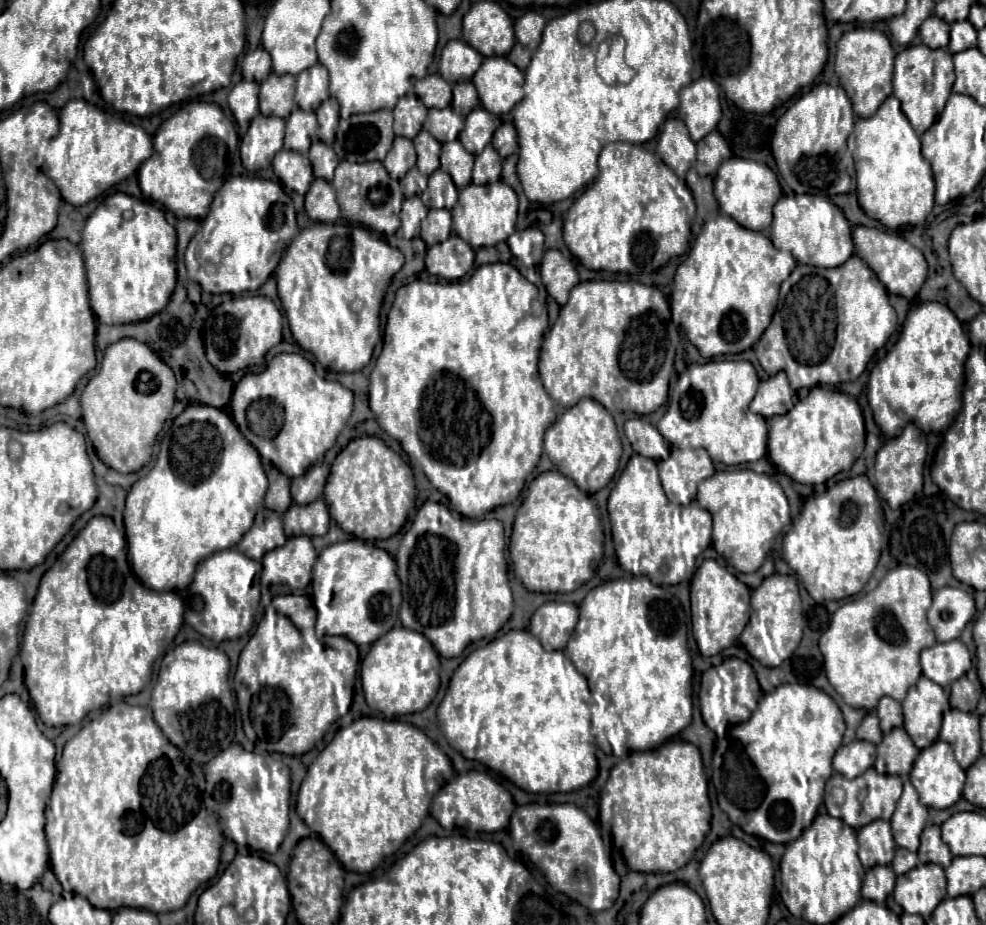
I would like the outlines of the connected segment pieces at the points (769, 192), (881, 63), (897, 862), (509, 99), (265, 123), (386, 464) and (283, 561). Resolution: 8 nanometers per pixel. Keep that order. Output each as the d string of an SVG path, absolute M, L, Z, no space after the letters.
M729 158L719 166L719 172L715 176L715 198L721 212L731 216L737 224L749 230L767 230L773 222L773 206L779 196L781 186L775 172L767 164L745 158Z
M857 28L845 32L837 44L837 60L835 74L839 76L839 84L849 94L853 104L853 112L859 118L869 118L877 112L881 102L891 96L891 78L893 78L893 58L895 52L889 44L889 38L873 28Z
M897 848L895 850L895 858L891 862L895 874L905 874L905 872L913 870L917 864L919 864L919 858L917 858L915 852L909 852L905 848Z
M485 58L473 76L481 106L491 114L507 114L523 98L523 72L507 58Z
M259 114L253 118L247 134L241 138L241 161L251 172L269 168L273 154L283 148L285 120L277 116Z
M363 436L351 440L335 458L331 466L331 474L325 486L325 502L329 506L329 514L333 521L341 526L343 532L359 538L359 540L385 540L399 533L405 525L409 510L415 506L415 480L409 464L393 452L383 440L373 436Z
M289 538L285 546L265 554L261 584L285 584L293 590L301 590L311 582L311 566L315 560L317 552L311 544L311 538Z

